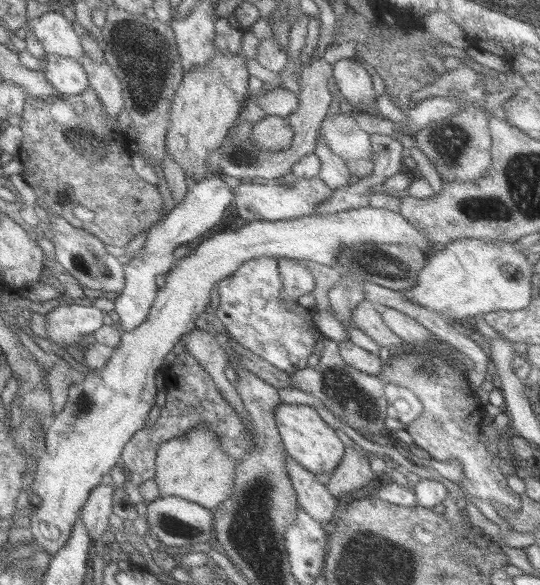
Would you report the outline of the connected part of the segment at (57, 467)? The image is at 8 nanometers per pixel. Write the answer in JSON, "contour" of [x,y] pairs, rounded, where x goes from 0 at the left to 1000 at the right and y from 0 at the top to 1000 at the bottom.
{"contour":[[[674,354],[615,366],[578,366],[528,378],[467,378],[452,386],[422,397],[400,398],[394,405],[370,412],[363,427],[330,443],[322,458],[311,460],[304,491],[291,494],[289,508],[278,520],[267,549],[244,566],[224,569],[220,590],[200,609],[196,621],[159,641],[144,644],[144,651],[126,660],[126,672],[117,699],[98,709],[94,725],[80,738],[80,766],[69,774],[67,798],[54,839],[70,846],[70,867],[65,867],[54,885],[57,925],[67,935],[80,938],[89,949],[100,949],[120,928],[146,887],[150,867],[156,863],[170,836],[187,829],[189,814],[196,812],[222,788],[230,759],[272,723],[274,703],[285,694],[289,663],[285,638],[300,632],[304,609],[311,605],[337,574],[361,562],[361,545],[380,532],[387,504],[402,484],[430,470],[441,453],[478,439],[533,443],[544,446],[581,446],[604,456],[622,455],[622,436],[630,426],[652,419],[767,419],[780,429],[800,419],[800,414],[767,393],[741,364],[711,357]]]}

